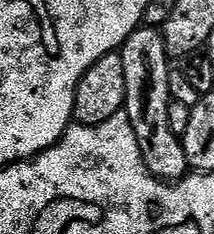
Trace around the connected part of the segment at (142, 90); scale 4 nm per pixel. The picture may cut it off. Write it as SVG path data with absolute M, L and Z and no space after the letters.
M141 27L131 33L126 43L118 50L122 59L122 68L126 71L126 99L124 100L123 112L127 113L130 119L130 127L134 127L134 135L138 139L138 151L142 151L142 159L151 173L159 179L175 183L182 177L188 176L190 166L186 159L184 142L170 129L169 110L172 103L170 91L170 58L168 48L164 42L163 32L159 28Z

